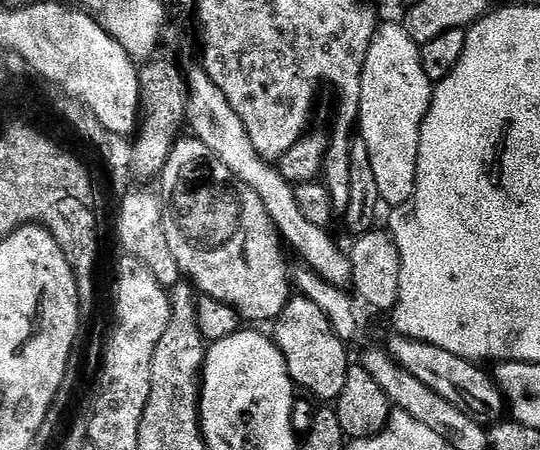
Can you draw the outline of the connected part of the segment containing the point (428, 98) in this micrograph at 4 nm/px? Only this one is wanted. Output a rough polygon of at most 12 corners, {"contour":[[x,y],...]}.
{"contour":[[381,23],[358,135],[385,205],[414,198],[432,105],[421,45]]}

